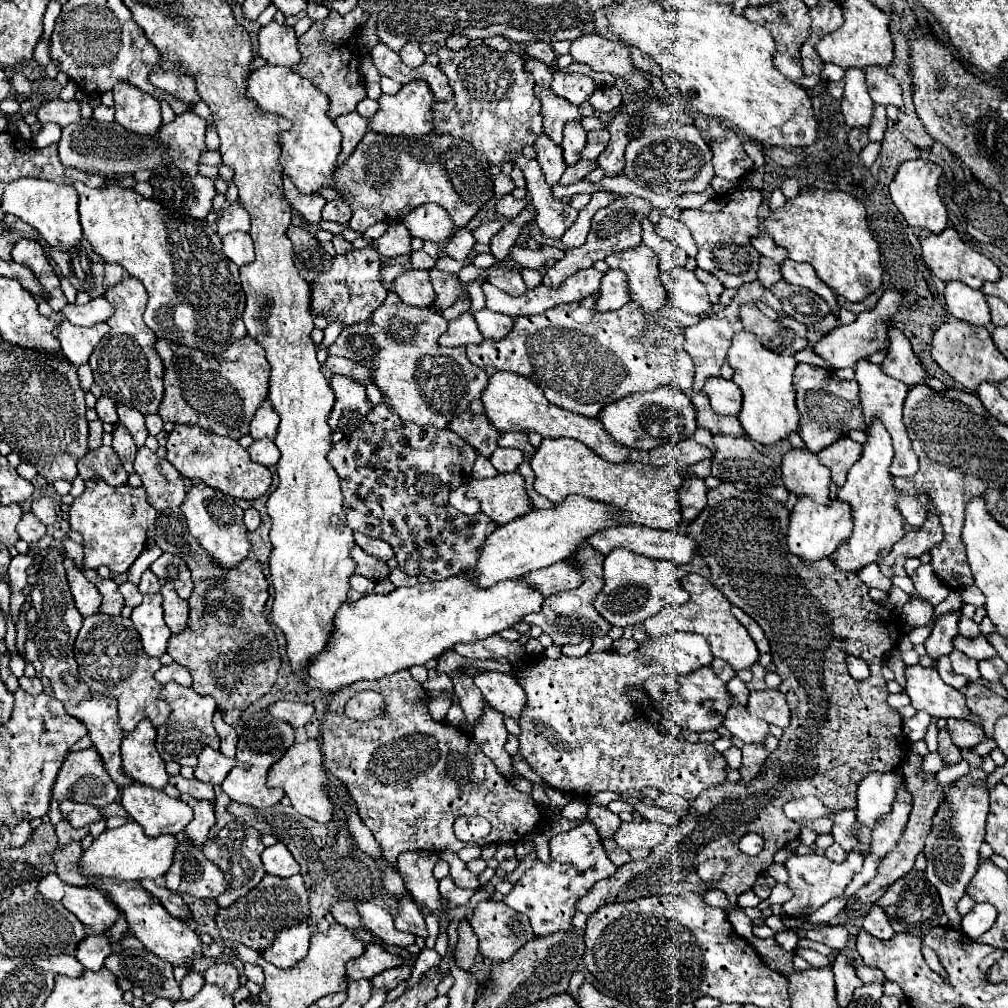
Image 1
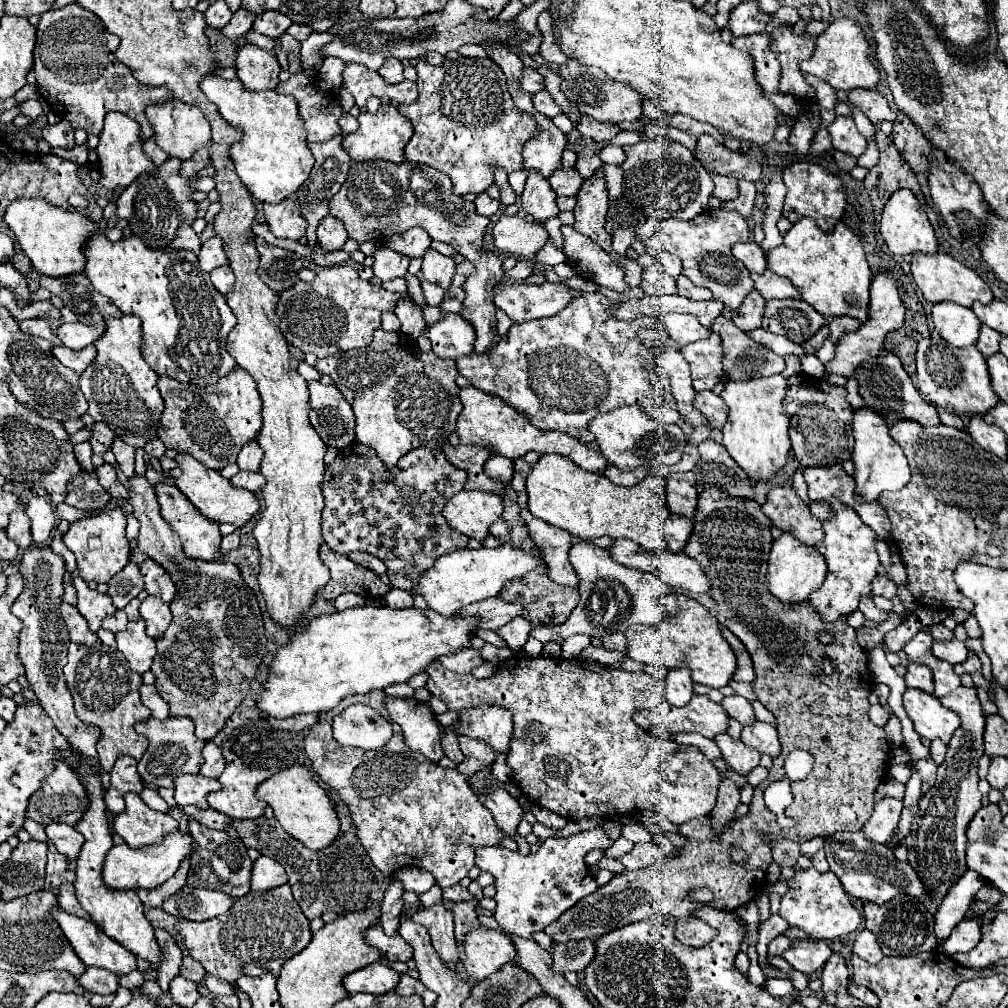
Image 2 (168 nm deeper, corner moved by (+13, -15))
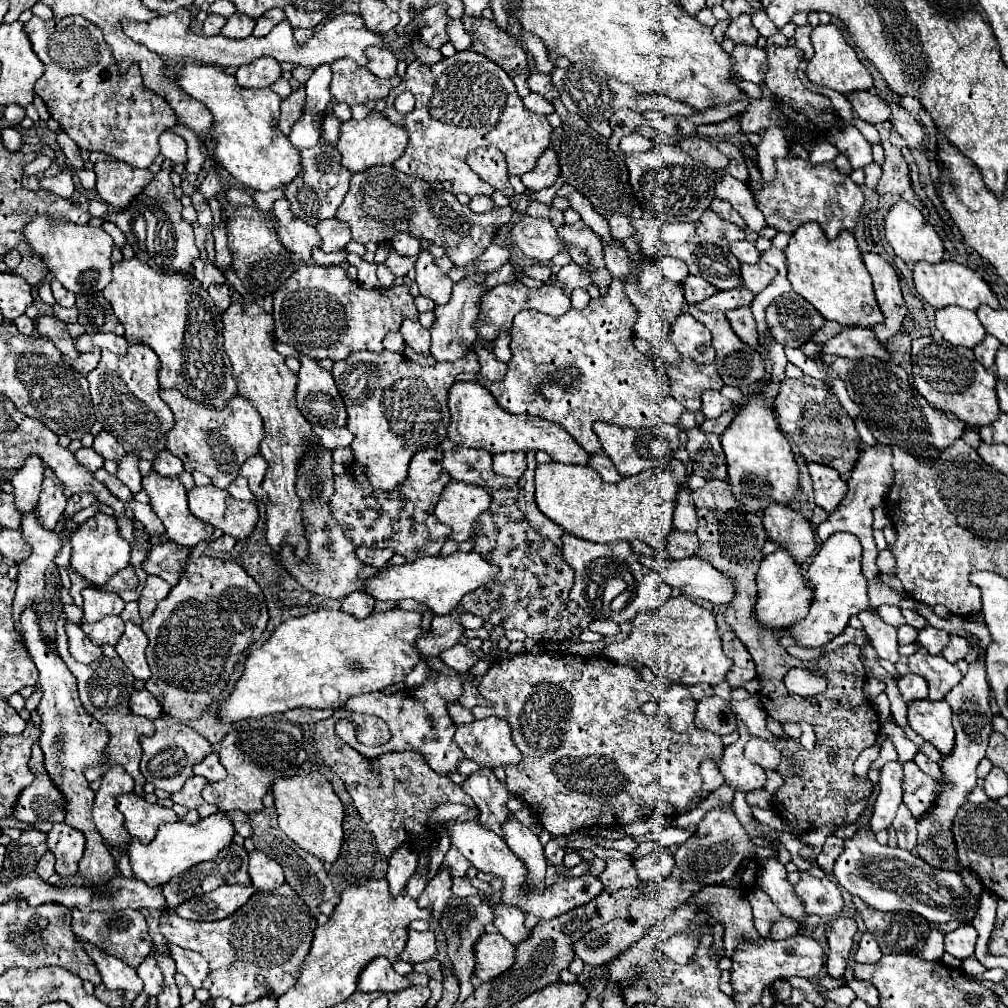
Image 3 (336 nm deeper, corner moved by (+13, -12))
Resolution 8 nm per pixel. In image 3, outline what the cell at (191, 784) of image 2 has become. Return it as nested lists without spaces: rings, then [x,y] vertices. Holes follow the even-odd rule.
[[[192,776],[192,778],[186,780],[186,784],[184,784],[184,788],[182,788],[180,792],[172,794],[172,800],[174,800],[176,804],[186,806],[188,810],[196,810],[196,812],[200,814],[200,818],[206,818],[206,816],[210,816],[210,814],[216,814],[218,808],[212,806],[212,804],[208,804],[208,802],[202,798],[202,788],[204,788],[206,784],[208,784],[208,782],[202,780],[202,776]]]

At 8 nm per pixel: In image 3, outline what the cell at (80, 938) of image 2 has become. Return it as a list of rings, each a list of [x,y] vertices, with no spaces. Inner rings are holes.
[[[90,942],[84,944],[86,952],[90,952],[92,960],[98,966],[98,972],[102,976],[102,984],[110,990],[132,990],[136,994],[142,992],[142,980],[136,976],[136,970],[126,966],[120,958],[110,956],[100,946],[94,946]]]

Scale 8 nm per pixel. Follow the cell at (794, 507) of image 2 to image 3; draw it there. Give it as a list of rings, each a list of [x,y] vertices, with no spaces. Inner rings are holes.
[[[768,506],[764,510],[762,524],[768,540],[778,542],[778,546],[788,550],[798,564],[804,564],[814,554],[816,534],[812,530],[812,524],[790,506]]]

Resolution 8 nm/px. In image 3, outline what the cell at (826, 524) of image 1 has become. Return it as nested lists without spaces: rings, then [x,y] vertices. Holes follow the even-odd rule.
[[[778,548],[776,552],[768,554],[756,572],[756,588],[758,588],[758,600],[754,604],[754,618],[762,628],[770,630],[786,630],[798,624],[808,614],[808,582],[804,580],[804,568],[792,560],[790,552],[784,548]]]

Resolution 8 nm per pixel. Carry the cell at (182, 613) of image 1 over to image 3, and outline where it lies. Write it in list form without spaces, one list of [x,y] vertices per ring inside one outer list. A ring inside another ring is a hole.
[[[148,576],[148,580],[144,582],[144,588],[140,590],[140,600],[138,600],[142,620],[152,616],[158,602],[164,600],[168,596],[168,592],[170,592],[168,582],[164,582],[160,576]]]

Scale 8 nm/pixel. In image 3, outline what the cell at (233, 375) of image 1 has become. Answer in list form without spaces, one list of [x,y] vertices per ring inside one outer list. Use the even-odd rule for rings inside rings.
[[[162,388],[160,396],[170,406],[176,422],[172,432],[168,434],[166,448],[184,462],[186,472],[198,470],[206,474],[212,480],[212,484],[216,484],[218,488],[228,488],[228,484],[236,480],[244,460],[248,456],[258,454],[258,444],[264,438],[262,420],[256,408],[252,408],[252,404],[248,404],[248,400],[244,400],[242,396],[234,396],[232,404],[228,404],[228,408],[220,412],[204,408],[202,404],[188,400],[184,394],[176,390]]]

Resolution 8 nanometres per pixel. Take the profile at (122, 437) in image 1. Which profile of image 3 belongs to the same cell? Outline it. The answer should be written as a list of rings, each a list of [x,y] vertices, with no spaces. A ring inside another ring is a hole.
[[[100,468],[98,472],[94,472],[94,476],[96,476],[118,500],[122,500],[122,502],[130,502],[130,500],[132,500],[132,492],[130,492],[116,476],[110,476],[104,468]]]

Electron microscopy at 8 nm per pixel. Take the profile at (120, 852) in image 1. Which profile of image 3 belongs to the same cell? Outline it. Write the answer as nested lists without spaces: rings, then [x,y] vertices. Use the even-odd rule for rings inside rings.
[[[216,812],[196,824],[186,824],[182,820],[178,820],[174,824],[164,824],[158,828],[158,836],[148,846],[144,846],[136,838],[132,838],[128,856],[130,856],[130,864],[132,864],[132,870],[138,880],[146,882],[148,886],[162,886],[172,876],[192,868],[194,864],[216,858],[220,850],[224,850],[232,844],[234,834],[236,832],[234,832],[232,820],[226,816],[226,812]]]

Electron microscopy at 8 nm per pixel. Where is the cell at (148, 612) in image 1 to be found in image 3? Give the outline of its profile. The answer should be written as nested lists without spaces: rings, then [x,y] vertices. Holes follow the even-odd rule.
[[[126,622],[126,630],[120,642],[116,644],[116,652],[124,660],[124,664],[130,668],[134,678],[144,680],[144,682],[150,678],[150,668],[144,656],[146,646],[148,646],[148,638],[142,632],[142,628],[132,622]]]

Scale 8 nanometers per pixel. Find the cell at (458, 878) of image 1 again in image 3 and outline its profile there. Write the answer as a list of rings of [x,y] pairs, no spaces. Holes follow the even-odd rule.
[[[454,878],[452,882],[454,882],[454,884],[452,884],[452,892],[454,892],[456,896],[460,896],[460,898],[476,896],[476,894],[478,894],[478,888],[474,888],[468,878]]]

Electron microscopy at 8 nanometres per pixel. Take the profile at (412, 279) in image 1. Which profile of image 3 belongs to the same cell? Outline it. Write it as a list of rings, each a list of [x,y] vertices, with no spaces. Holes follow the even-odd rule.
[[[404,320],[400,334],[404,338],[404,342],[420,356],[428,356],[430,354],[430,332],[424,330],[420,326],[420,322],[414,320]]]

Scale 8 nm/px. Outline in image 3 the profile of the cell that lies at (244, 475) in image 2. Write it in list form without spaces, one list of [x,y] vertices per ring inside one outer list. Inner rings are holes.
[[[238,476],[228,488],[226,488],[228,492],[230,492],[230,496],[234,496],[236,500],[254,500],[254,496],[252,496],[252,492],[250,492],[250,488],[248,488],[248,480],[244,480],[242,476]]]

